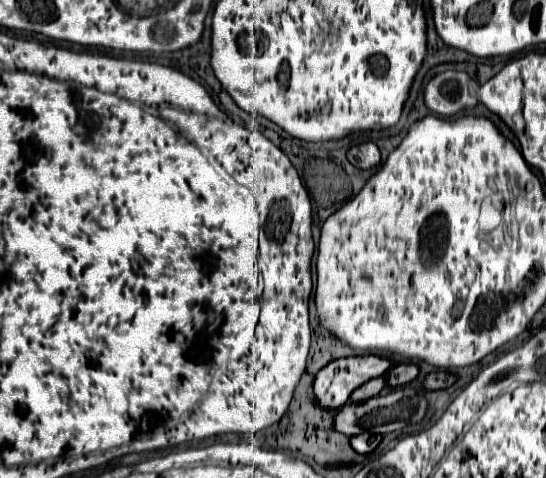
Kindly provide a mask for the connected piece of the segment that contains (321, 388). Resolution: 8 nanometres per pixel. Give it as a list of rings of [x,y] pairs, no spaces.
[[[377,355],[335,359],[315,375],[313,395],[325,409],[339,409],[347,403],[353,389],[369,379],[385,375],[391,365],[389,359]]]

